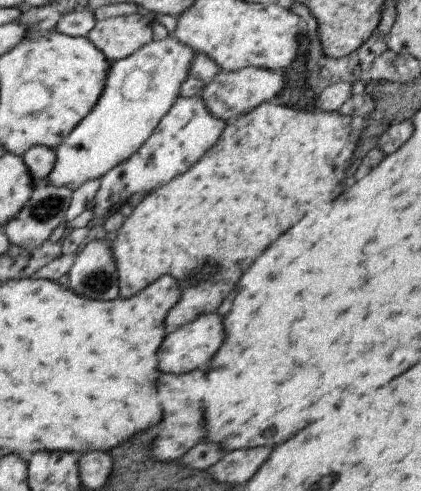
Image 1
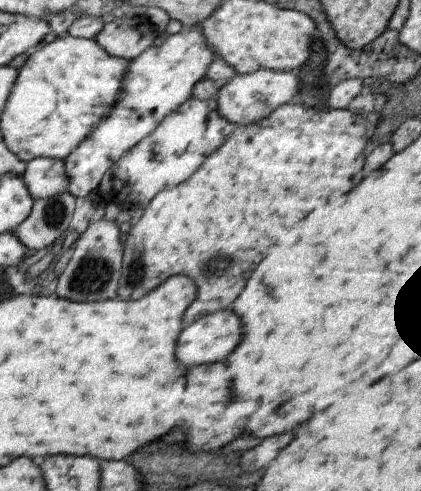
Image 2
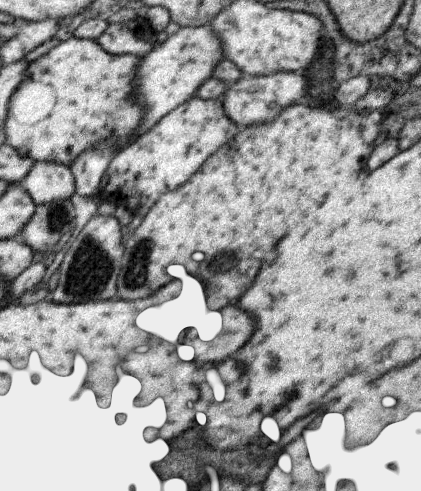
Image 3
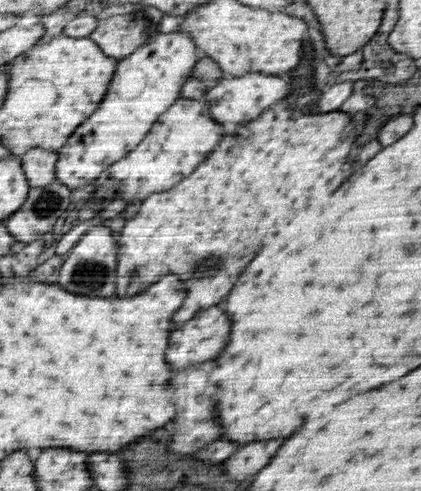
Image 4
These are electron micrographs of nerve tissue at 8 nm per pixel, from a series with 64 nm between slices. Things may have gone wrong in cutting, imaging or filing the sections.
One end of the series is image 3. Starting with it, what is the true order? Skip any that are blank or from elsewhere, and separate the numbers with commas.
3, 2, 4, 1

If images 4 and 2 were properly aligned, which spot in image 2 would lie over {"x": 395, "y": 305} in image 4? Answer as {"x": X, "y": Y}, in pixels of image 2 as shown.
{"x": 390, "y": 300}

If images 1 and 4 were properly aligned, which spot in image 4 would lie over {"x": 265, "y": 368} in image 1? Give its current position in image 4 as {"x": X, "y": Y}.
{"x": 264, "y": 364}

